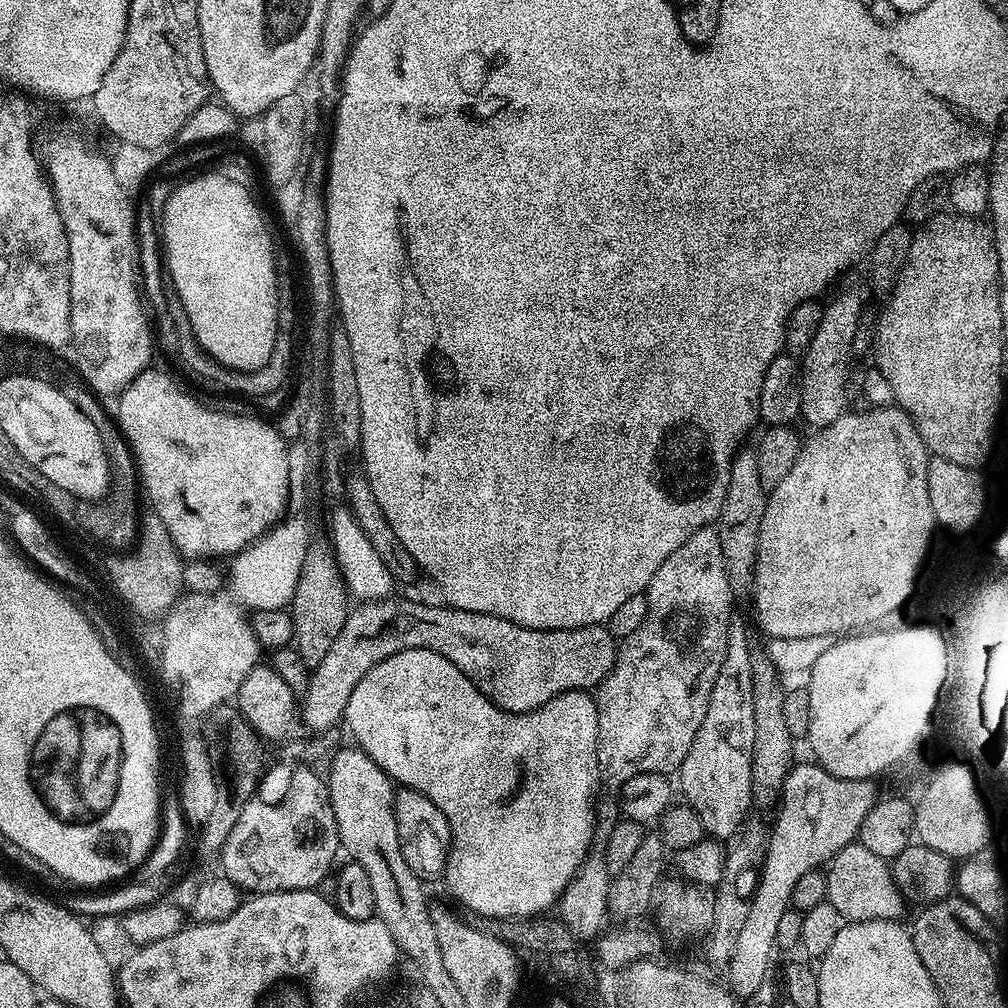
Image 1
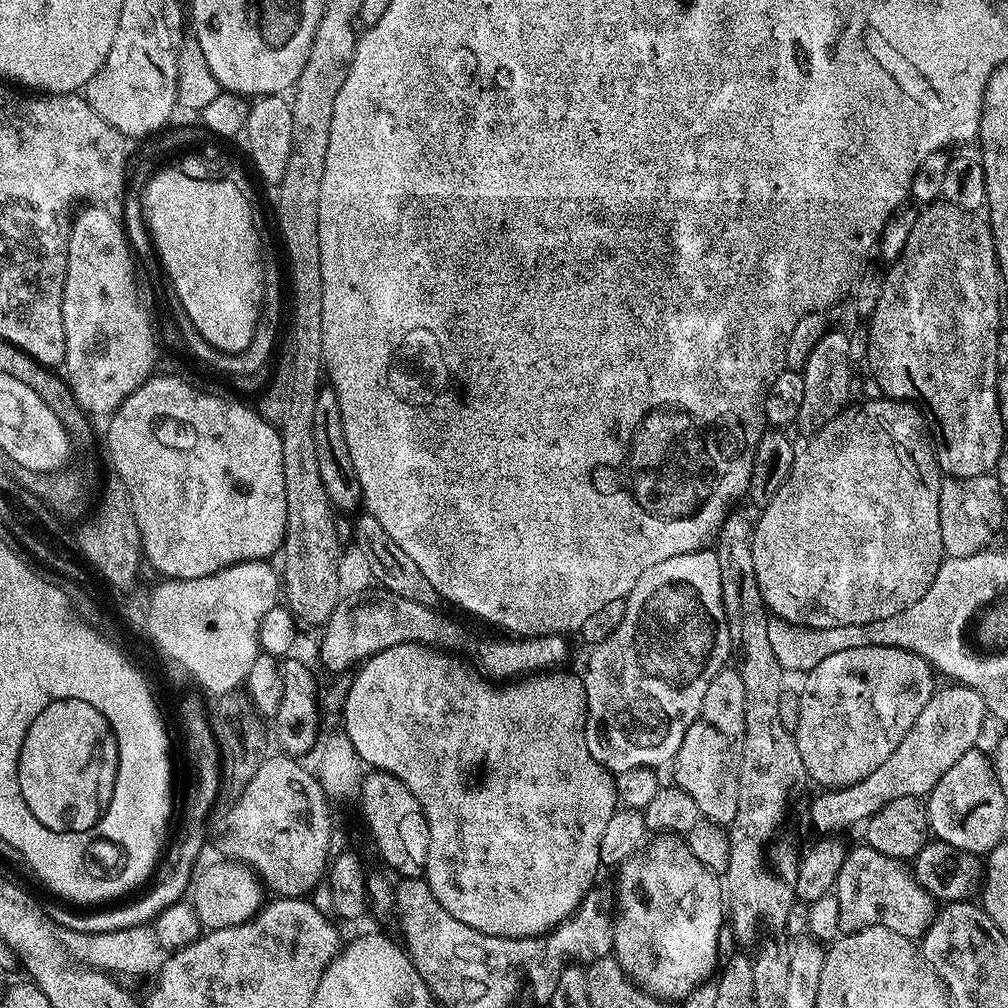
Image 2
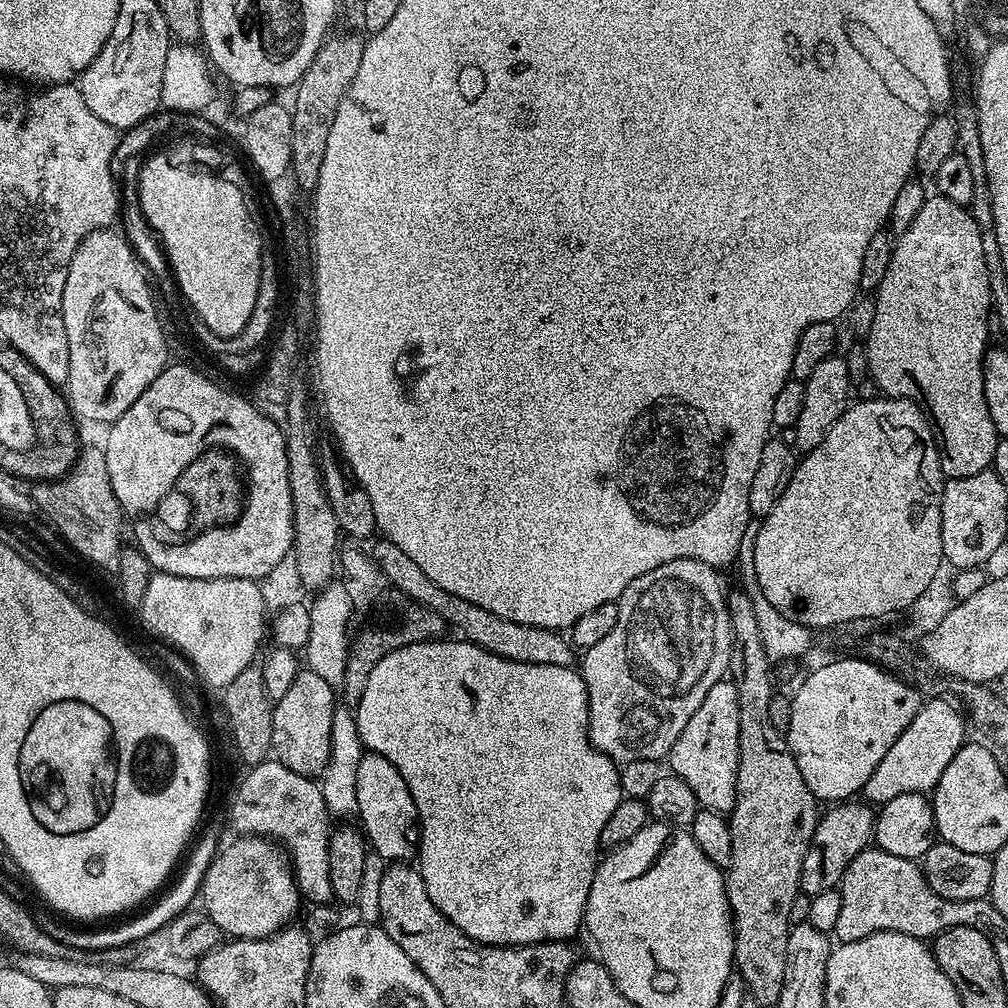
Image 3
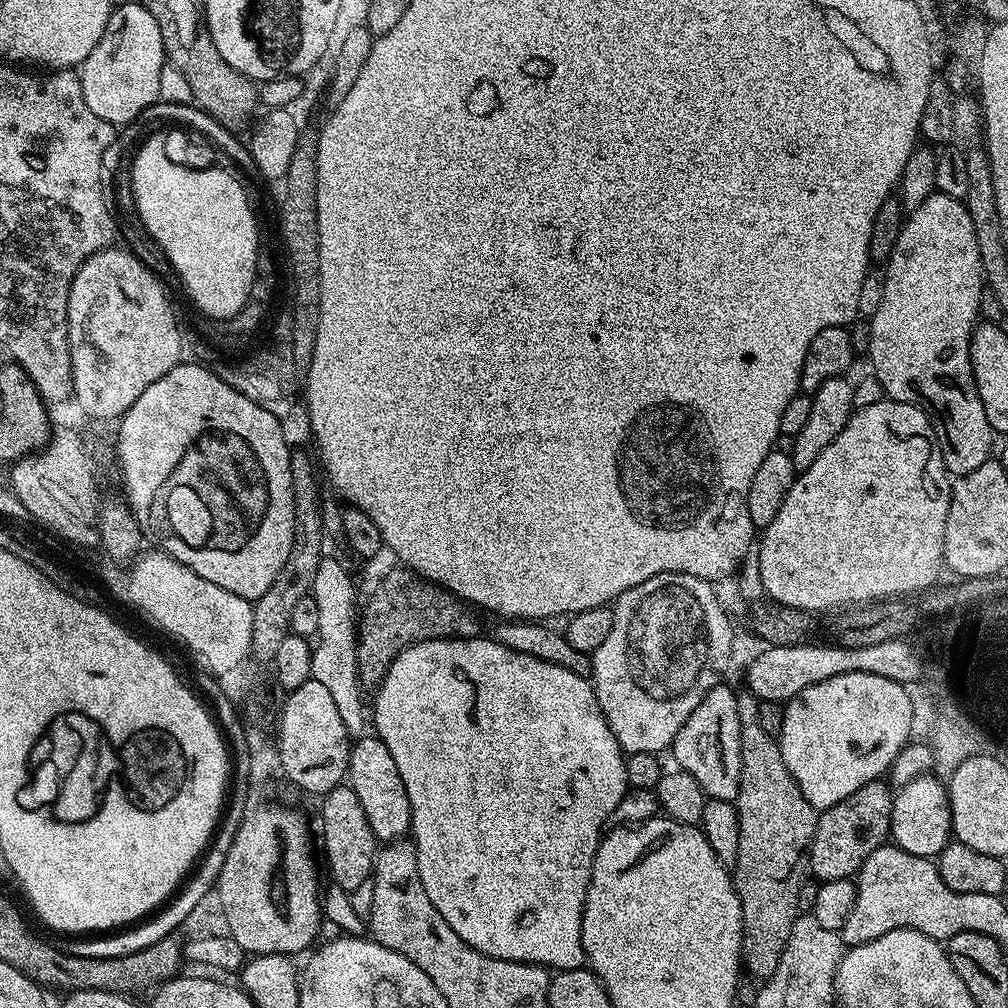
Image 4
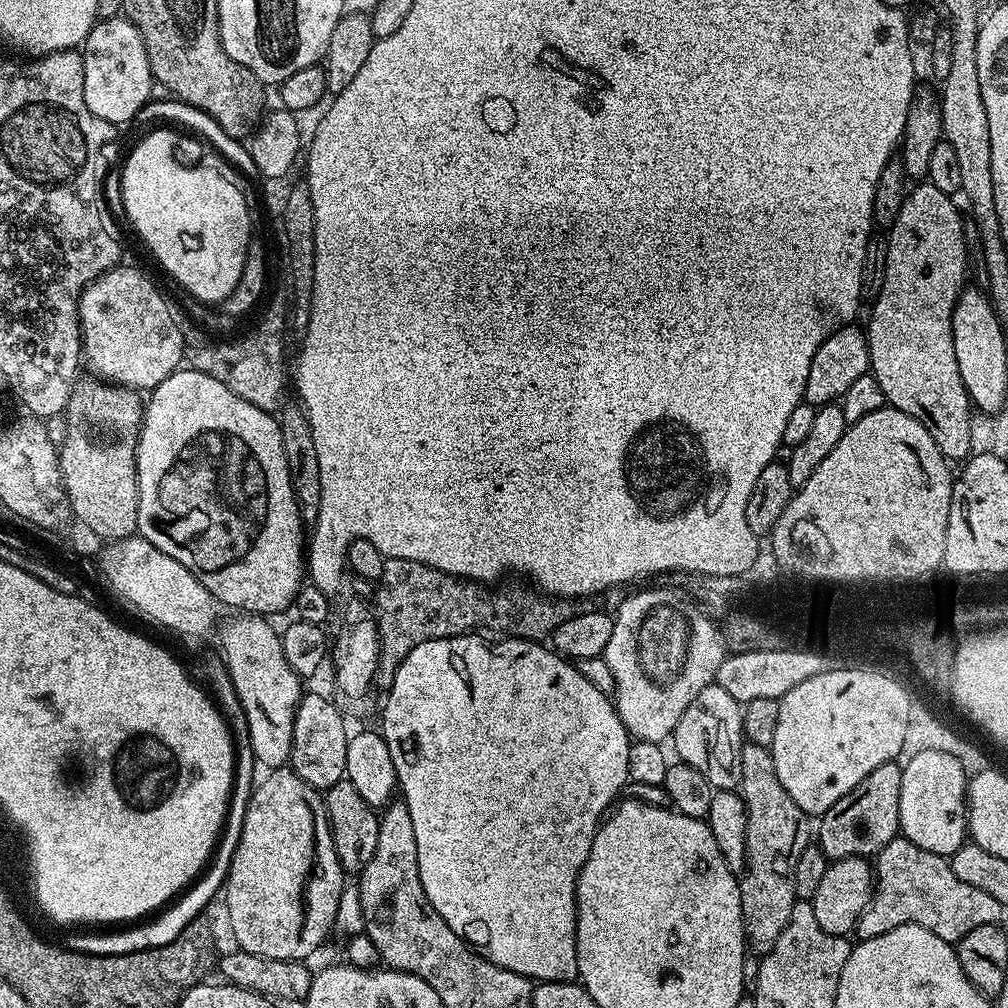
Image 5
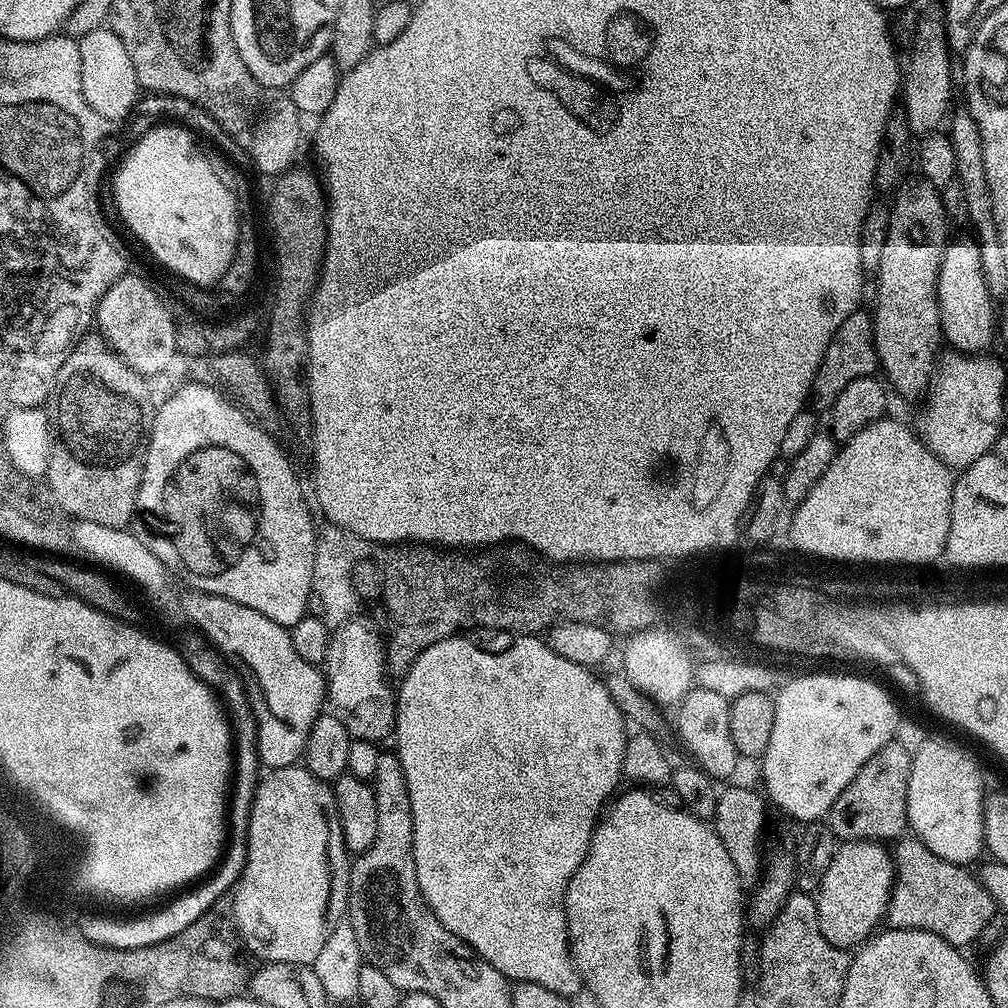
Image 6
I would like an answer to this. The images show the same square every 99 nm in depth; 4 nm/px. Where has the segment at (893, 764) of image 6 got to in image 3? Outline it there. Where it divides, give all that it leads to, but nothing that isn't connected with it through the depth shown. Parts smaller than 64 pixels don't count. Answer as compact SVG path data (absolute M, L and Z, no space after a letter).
M840 802L828 813L821 815L816 822L812 841L808 843L806 858L802 862L800 891L805 896L814 897L823 892L831 892L839 885L844 871L854 862L859 852L863 852L874 840L876 818L873 809L867 803Z

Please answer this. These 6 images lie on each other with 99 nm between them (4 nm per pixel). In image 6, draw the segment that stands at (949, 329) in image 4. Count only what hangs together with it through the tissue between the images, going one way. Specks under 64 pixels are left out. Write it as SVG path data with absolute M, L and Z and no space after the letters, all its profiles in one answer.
M905 179L890 200L889 233L881 264L874 272L878 298L874 302L876 312L873 311L871 317L878 368L881 373L884 371L887 387L900 396L920 398L934 379L941 355L940 307L936 291L944 249L950 243L950 221L940 201L941 189L935 188L929 180L912 179Z

